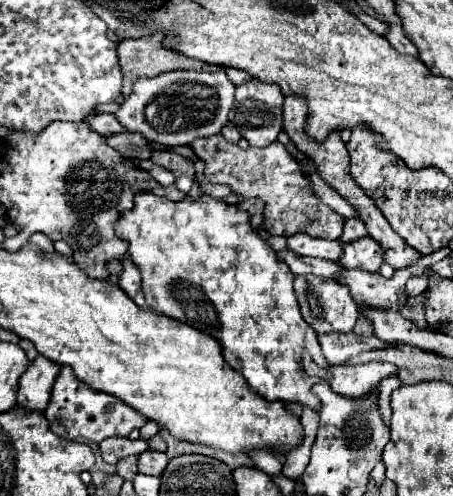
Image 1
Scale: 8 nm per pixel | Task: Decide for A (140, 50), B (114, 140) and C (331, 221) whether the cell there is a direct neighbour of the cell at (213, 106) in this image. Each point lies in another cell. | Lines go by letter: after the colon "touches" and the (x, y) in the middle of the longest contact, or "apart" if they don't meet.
A: touches (173, 70)
B: touches (138, 134)
C: touches (204, 137)

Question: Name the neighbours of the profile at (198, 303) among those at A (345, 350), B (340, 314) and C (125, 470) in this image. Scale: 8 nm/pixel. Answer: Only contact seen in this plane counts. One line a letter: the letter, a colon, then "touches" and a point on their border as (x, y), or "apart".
A: touches (322, 351)
B: touches (299, 307)
C: apart

